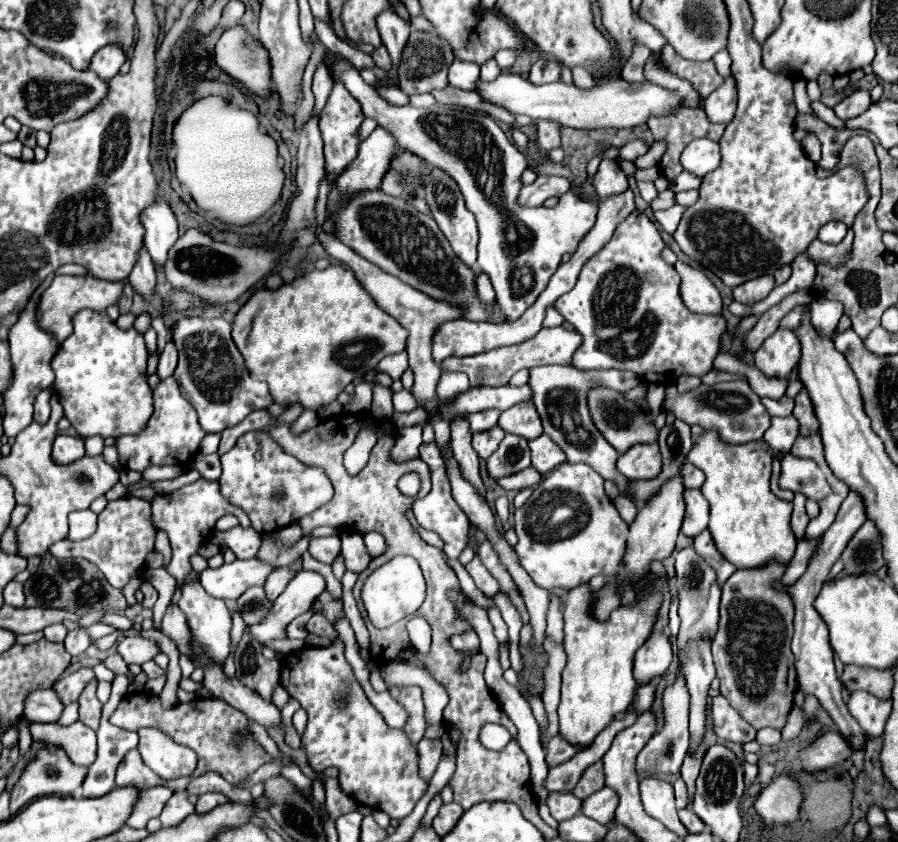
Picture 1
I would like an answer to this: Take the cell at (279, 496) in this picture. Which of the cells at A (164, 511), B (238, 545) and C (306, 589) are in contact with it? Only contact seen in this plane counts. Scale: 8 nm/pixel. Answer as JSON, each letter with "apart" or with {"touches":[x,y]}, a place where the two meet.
{"A":{"touches":[237,506]},"B":{"touches":[256,530]},"C":"apart"}

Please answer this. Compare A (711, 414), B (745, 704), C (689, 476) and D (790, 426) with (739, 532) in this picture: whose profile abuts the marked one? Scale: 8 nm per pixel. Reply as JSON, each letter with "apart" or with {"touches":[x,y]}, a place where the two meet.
{"A":{"touches":[731,443]},"B":{"touches":[763,565]},"C":{"touches":[698,469]},"D":{"touches":[769,445]}}

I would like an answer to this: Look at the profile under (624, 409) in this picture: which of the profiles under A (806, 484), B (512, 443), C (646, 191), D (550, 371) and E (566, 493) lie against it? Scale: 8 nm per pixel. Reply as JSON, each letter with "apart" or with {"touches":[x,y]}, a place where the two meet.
{"A":"apart","B":"apart","C":"apart","D":{"touches":[596,426]},"E":"apart"}

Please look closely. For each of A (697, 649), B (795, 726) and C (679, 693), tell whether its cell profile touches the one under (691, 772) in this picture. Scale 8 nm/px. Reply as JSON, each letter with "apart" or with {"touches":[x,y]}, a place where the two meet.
{"A":{"touches":[695,749]},"B":"apart","C":{"touches":[681,764]}}

